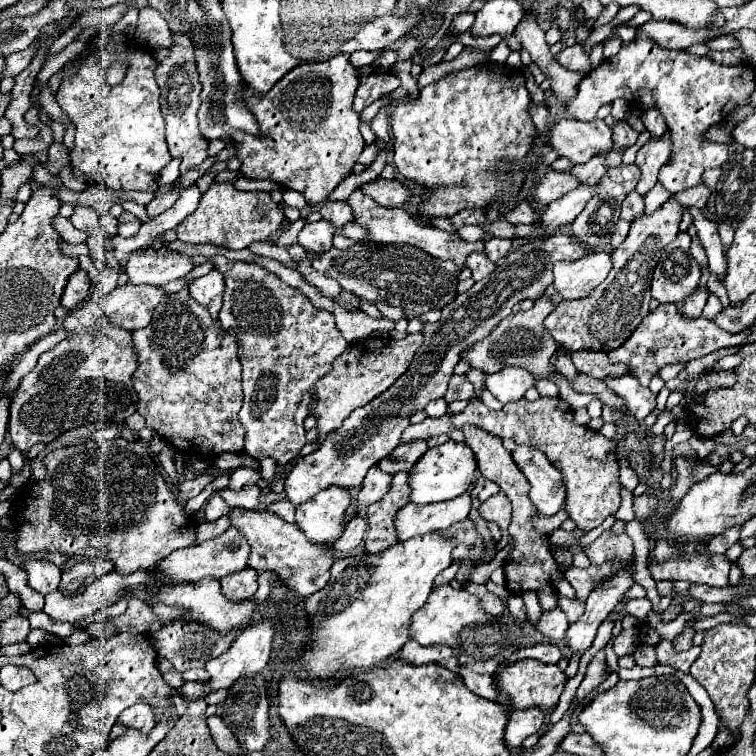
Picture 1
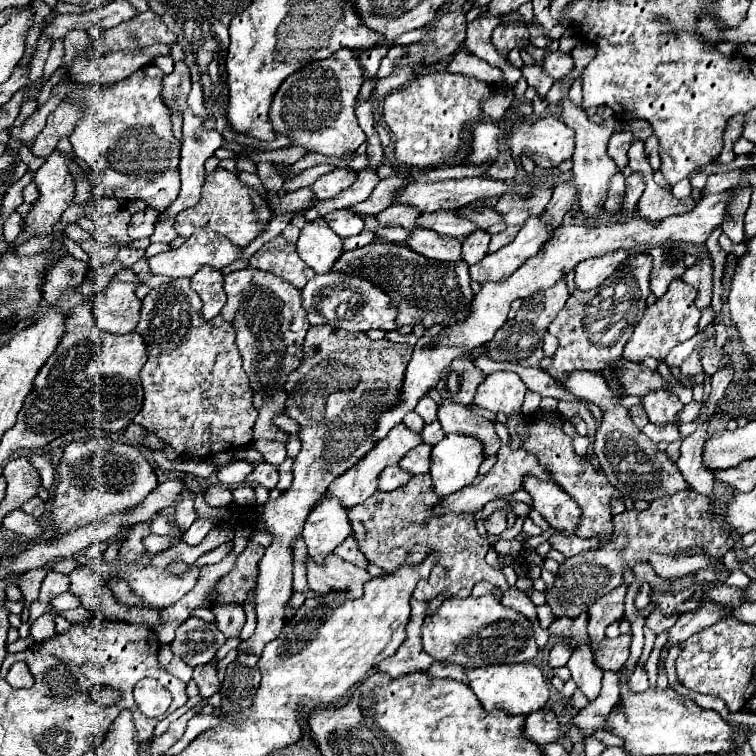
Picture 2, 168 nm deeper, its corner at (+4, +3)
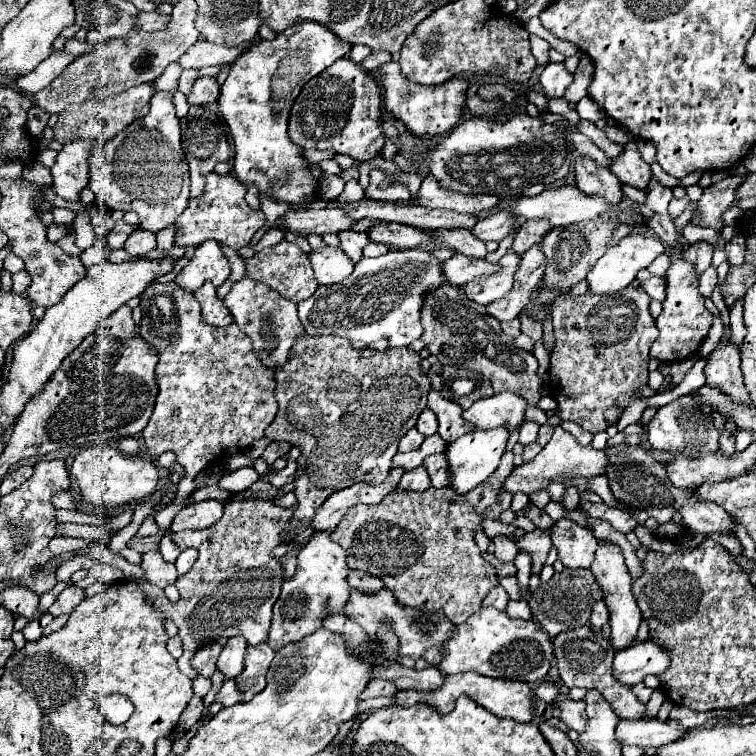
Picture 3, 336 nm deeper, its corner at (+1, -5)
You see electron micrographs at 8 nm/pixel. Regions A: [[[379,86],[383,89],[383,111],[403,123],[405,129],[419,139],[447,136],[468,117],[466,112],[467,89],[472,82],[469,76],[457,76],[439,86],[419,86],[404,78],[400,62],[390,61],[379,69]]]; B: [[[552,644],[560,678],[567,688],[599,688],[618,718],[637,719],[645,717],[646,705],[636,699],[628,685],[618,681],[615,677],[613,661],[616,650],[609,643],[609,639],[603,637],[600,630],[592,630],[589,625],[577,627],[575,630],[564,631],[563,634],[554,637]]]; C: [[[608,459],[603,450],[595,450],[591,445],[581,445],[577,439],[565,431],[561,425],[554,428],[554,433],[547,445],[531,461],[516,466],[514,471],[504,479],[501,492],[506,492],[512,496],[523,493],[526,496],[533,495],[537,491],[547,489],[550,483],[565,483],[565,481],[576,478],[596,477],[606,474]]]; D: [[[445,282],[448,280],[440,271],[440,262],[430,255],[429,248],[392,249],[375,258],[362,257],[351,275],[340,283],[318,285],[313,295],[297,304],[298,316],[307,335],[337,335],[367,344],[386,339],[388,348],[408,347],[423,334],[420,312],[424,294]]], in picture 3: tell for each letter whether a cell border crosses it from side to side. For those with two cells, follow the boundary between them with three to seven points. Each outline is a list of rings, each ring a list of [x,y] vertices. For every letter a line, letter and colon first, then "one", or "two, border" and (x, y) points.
A: one
B: one
C: one
D: one

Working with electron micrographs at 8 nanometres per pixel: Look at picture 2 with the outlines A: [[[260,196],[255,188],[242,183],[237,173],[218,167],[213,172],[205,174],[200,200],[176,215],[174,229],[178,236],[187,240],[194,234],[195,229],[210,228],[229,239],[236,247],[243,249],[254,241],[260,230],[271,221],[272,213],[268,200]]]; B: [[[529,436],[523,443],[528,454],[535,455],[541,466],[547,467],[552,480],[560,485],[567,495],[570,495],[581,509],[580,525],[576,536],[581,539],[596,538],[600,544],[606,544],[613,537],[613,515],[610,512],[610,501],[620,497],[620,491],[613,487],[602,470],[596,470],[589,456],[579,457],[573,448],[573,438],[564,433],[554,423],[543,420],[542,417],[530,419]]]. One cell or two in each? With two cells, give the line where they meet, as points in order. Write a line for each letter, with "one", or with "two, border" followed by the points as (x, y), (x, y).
A: one
B: one

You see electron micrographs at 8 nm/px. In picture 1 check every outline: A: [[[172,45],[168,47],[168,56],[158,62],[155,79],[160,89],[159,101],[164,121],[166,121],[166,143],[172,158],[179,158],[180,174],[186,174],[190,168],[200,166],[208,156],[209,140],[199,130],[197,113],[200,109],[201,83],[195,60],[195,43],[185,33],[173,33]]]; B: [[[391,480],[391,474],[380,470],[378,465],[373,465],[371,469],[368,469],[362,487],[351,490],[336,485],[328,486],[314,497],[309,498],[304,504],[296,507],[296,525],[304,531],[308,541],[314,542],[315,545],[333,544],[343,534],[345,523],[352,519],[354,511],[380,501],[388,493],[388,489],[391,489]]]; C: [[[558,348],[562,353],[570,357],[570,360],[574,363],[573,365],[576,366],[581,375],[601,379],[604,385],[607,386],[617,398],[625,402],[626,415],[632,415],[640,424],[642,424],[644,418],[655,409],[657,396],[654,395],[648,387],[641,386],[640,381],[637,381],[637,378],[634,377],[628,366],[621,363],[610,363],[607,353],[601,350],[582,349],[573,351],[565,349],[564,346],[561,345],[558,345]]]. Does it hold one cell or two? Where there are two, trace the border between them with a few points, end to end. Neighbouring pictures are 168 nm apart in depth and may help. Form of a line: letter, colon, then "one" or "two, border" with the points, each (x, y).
A: one
B: two, border (353, 490), (349, 505), (343, 513), (342, 521), (344, 523)
C: two, border (631, 372), (628, 371), (615, 376), (604, 376), (601, 379)

